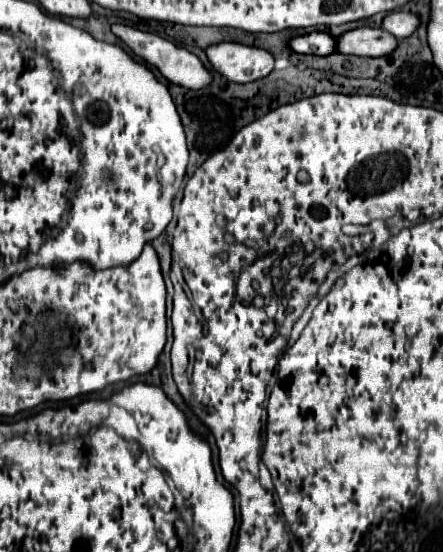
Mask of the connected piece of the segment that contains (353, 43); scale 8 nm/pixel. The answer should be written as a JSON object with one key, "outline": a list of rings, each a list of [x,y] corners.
{"outline":[[[360,27],[342,33],[336,39],[336,53],[358,57],[382,57],[396,49],[396,39],[384,29]]]}

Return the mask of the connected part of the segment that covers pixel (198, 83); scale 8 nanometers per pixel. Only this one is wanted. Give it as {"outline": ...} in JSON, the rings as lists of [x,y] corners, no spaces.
{"outline":[[[114,23],[112,33],[116,37],[120,37],[146,63],[158,67],[160,73],[170,83],[176,83],[176,85],[182,85],[182,87],[188,87],[188,89],[202,89],[212,81],[212,73],[202,65],[202,61],[194,53],[190,53],[190,51],[186,51],[182,47],[176,47],[174,43],[170,43],[170,41],[166,41],[166,39],[154,35],[154,33],[144,33],[144,31],[138,31],[138,29],[134,29],[130,25],[122,25],[122,23]]]}

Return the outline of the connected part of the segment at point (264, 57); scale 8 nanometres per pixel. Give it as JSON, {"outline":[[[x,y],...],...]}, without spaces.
{"outline":[[[242,43],[210,45],[206,57],[214,71],[232,83],[250,83],[274,69],[274,57],[268,51]]]}

